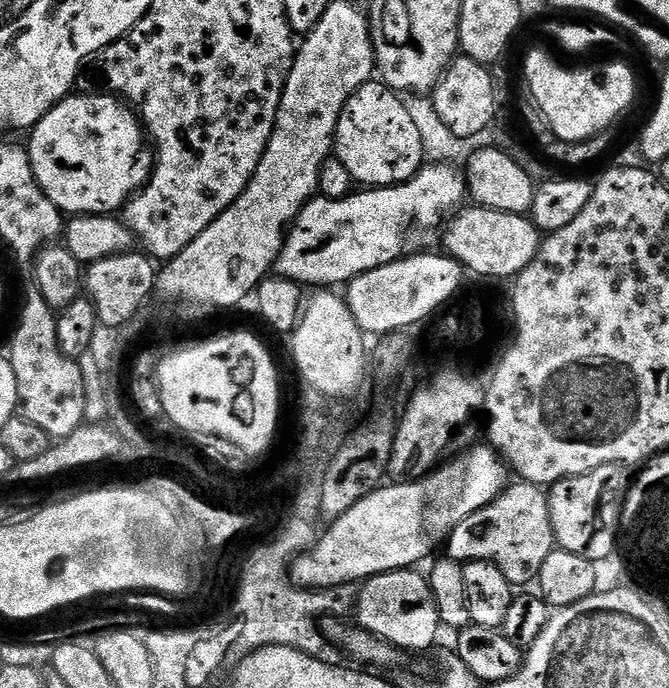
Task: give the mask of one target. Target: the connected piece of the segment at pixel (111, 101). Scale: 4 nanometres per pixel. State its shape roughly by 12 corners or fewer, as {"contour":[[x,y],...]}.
{"contour":[[115,95],[65,96],[31,129],[65,214],[119,213],[154,156]]}

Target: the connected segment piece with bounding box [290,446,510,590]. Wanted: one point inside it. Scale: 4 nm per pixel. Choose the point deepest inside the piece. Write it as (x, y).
(389, 528)

